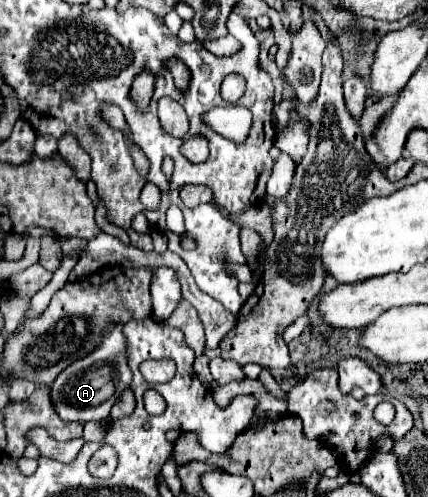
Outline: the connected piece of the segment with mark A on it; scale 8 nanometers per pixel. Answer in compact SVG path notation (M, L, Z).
M113 325L109 335L103 337L103 343L97 347L97 351L75 361L51 385L53 405L63 421L87 423L107 419L113 403L119 399L123 389L131 385L131 371L127 367L127 347L121 327L123 325Z

